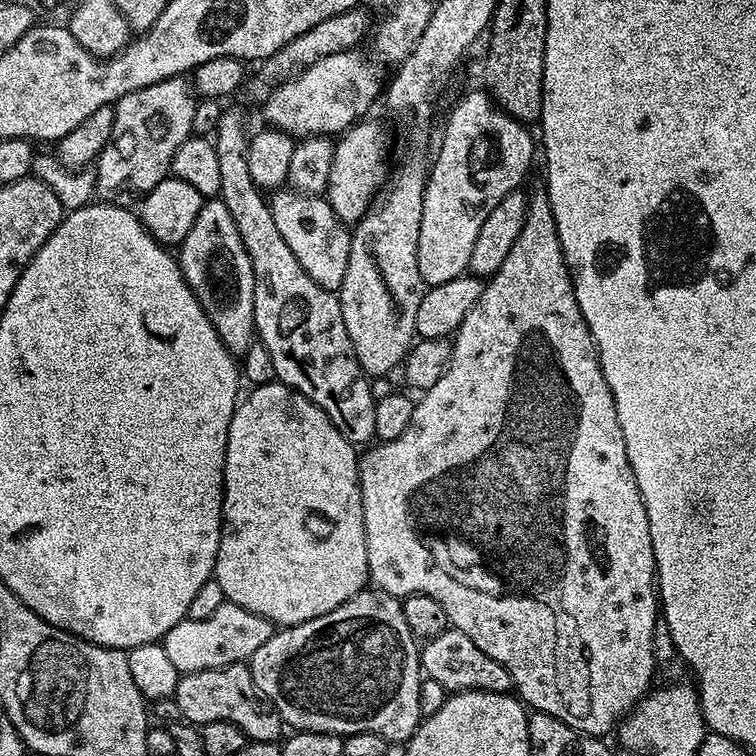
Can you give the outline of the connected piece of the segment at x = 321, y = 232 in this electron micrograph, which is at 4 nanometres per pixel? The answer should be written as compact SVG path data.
M276 190L271 193L270 203L274 226L278 226L278 234L282 234L294 258L298 258L298 266L327 292L339 293L342 278L346 278L346 262L350 262L352 233L336 217L327 199L323 195L305 196L302 192Z

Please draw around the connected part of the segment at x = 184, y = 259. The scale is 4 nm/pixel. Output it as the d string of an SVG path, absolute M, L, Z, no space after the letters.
M218 198L205 199L202 210L198 210L198 218L194 218L194 226L190 226L190 234L178 246L178 259L184 281L198 298L204 313L210 318L218 338L230 350L232 355L243 357L245 350L254 343L256 323L254 322L254 270L250 262L250 254L246 254L246 246L238 234L238 226L234 226L234 218L230 218L230 210Z

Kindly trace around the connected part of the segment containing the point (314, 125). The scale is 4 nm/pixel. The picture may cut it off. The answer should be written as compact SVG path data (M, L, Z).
M359 51L339 52L330 54L330 58L322 58L314 62L310 67L303 68L296 75L291 76L289 80L283 80L277 88L263 101L264 124L269 128L277 128L279 132L293 138L303 138L305 136L327 136L335 137L337 134L343 134L357 123L372 108L372 103L376 99L381 99L382 89L386 84L386 76L380 73L381 65L375 59L363 60L359 56Z

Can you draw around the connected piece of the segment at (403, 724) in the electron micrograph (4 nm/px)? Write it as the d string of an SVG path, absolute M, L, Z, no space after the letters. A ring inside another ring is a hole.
M365 590L358 593L354 598L342 602L330 614L322 614L322 618L310 618L310 622L302 622L294 625L293 628L281 627L273 631L270 642L265 642L258 650L254 650L250 661L252 670L252 683L256 691L275 708L285 725L289 729L302 732L325 732L335 736L349 736L350 734L382 734L382 738L389 742L406 742L416 733L416 728L421 722L420 707L418 706L418 690L422 679L420 667L420 648L417 637L413 636L410 626L406 626L406 614L404 605L399 599L379 590Z

